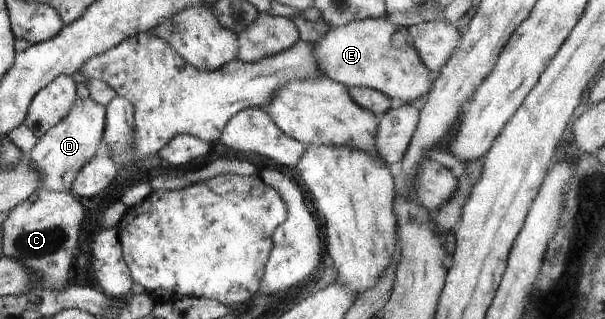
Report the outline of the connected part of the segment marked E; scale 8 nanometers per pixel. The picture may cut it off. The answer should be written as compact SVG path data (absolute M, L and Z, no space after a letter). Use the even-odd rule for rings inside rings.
M389 16L383 18L367 18L367 20L353 20L347 26L329 27L327 36L312 45L313 56L331 80L351 88L371 88L379 90L394 103L414 104L414 101L424 100L431 90L433 82L431 72L419 60L415 52L414 37L408 27L393 24ZM395 34L404 37L403 46L395 48L393 38Z

